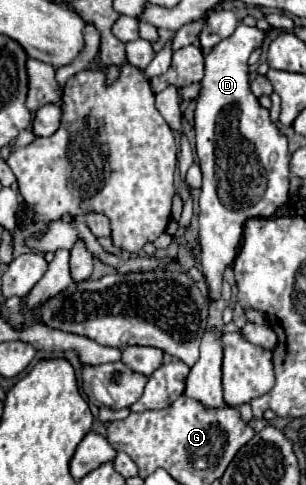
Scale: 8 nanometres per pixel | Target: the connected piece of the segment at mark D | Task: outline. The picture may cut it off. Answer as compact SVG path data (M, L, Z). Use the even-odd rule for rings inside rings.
M243 22L233 36L215 44L205 56L205 76L201 80L201 92L195 108L195 132L197 132L197 156L203 172L203 186L199 196L199 242L203 274L209 286L209 298L219 298L223 270L235 260L243 238L243 226L249 218L271 218L289 198L289 160L287 136L269 118L269 110L261 108L257 96L251 92L249 82L249 56L261 46L265 32L249 28Z

